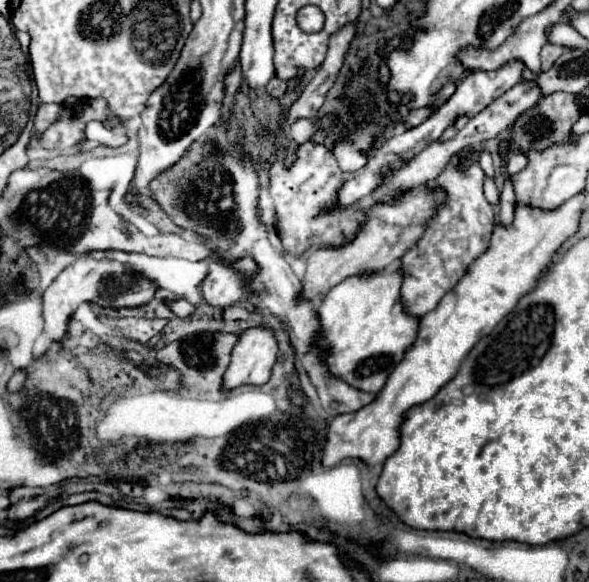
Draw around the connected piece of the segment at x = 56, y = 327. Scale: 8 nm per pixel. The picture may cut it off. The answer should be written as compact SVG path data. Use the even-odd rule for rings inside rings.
M90 257L78 259L76 263L66 267L42 295L44 331L40 333L40 337L34 343L34 349L32 349L34 359L40 359L50 349L52 343L62 341L62 337L68 331L68 323L80 303L94 301L94 303L100 303L102 307L116 307L116 309L138 307L138 305L148 303L152 299L154 291L156 291L156 285L152 281L148 281L140 275L126 275L120 261L108 261L108 259L94 261Z

